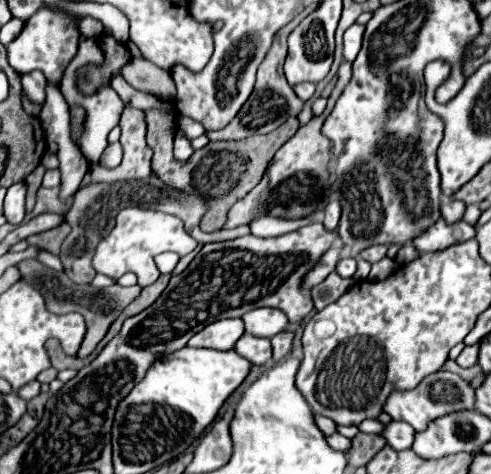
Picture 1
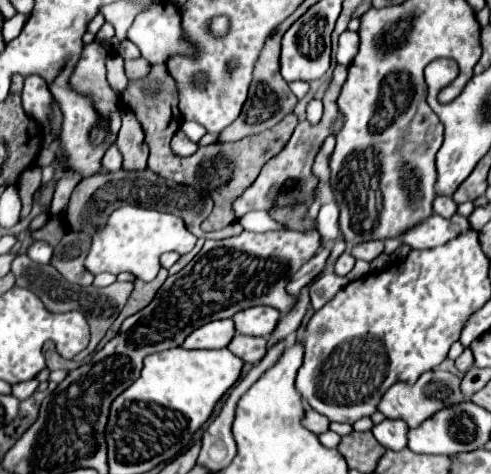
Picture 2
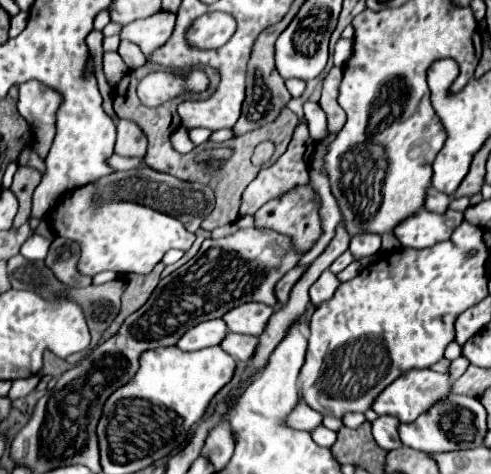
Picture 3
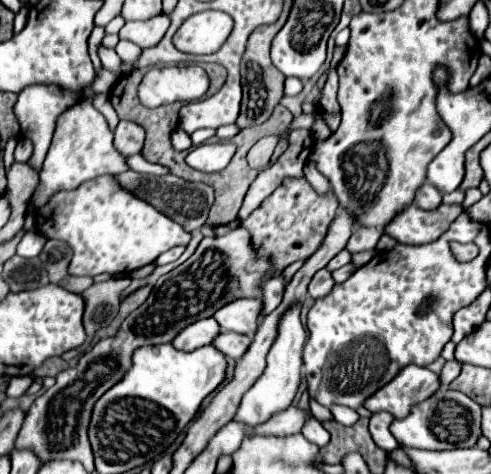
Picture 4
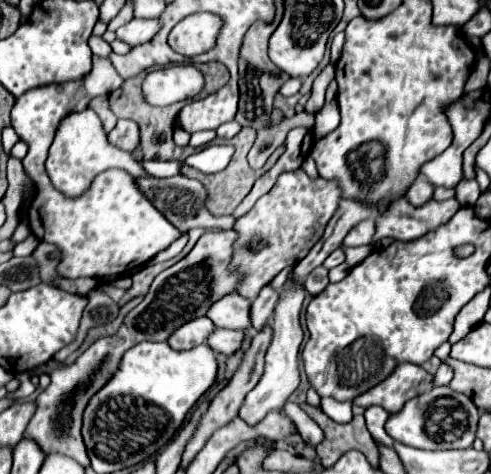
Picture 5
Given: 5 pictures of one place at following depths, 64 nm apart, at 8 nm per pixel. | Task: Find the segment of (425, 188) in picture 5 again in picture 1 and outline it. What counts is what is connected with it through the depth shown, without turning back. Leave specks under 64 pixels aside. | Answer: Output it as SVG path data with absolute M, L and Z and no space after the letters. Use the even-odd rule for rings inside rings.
M452 200L448 204L442 204L442 218L448 222L448 224L456 224L464 218L464 212L466 212L466 204L460 202L460 200Z

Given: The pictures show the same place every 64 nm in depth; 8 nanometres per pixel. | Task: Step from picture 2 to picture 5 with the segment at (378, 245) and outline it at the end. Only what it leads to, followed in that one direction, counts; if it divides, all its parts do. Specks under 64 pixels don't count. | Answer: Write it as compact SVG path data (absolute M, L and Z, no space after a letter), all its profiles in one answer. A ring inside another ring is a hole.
M364 220L360 222L356 228L352 228L352 232L346 236L344 246L348 248L356 248L356 246L370 246L372 238L376 234L376 224L374 220Z

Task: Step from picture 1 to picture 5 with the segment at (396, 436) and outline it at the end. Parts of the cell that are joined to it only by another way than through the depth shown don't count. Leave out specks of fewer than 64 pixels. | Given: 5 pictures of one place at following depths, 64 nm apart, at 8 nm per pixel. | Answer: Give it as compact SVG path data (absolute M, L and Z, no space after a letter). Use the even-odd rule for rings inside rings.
M372 406L372 408L366 410L364 418L366 418L366 426L368 426L368 432L372 434L372 438L374 438L378 444L382 444L382 446L392 448L392 446L394 446L394 440L392 440L392 438L386 434L386 430L384 430L384 424L386 424L386 420L390 418L390 414L388 414L384 408Z

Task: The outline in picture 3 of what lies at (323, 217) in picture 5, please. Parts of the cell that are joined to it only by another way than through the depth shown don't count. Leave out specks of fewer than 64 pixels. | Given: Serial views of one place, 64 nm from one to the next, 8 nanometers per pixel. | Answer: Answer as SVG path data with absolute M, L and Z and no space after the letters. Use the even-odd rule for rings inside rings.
M296 188L280 196L280 200L260 208L260 212L254 216L260 230L272 228L276 232L288 234L292 240L296 240L296 244L300 244L300 248L310 250L322 234L312 188Z

